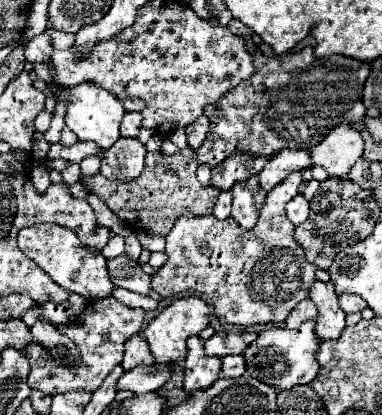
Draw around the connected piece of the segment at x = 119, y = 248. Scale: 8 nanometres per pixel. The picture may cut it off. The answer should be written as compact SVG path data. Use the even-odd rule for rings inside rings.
M113 236L109 242L107 242L107 246L101 250L101 254L105 256L105 258L115 258L115 256L119 256L123 252L123 238L121 236Z

